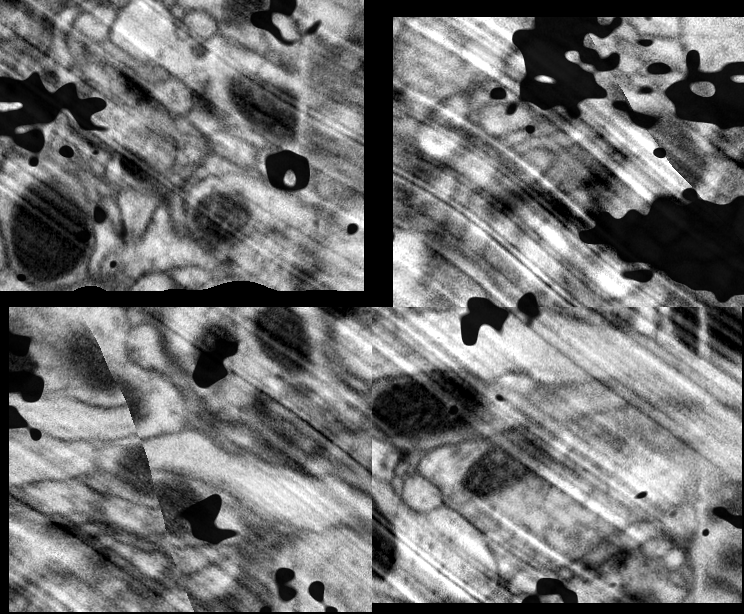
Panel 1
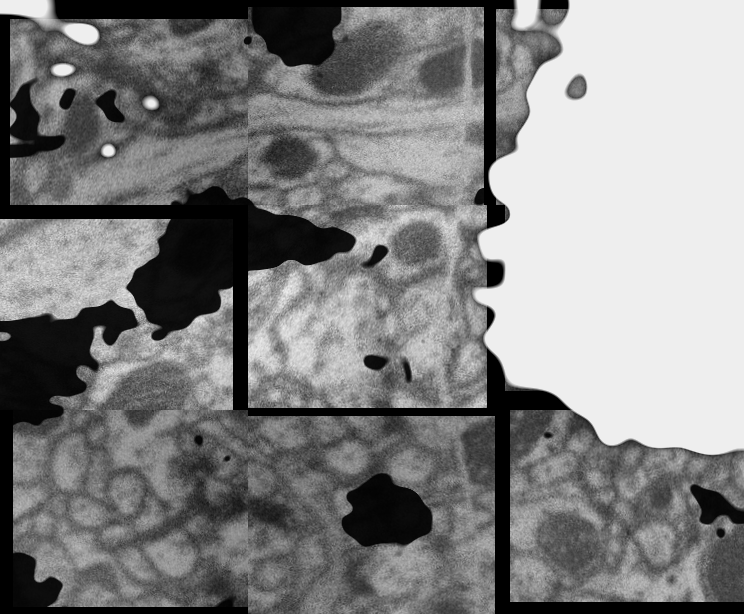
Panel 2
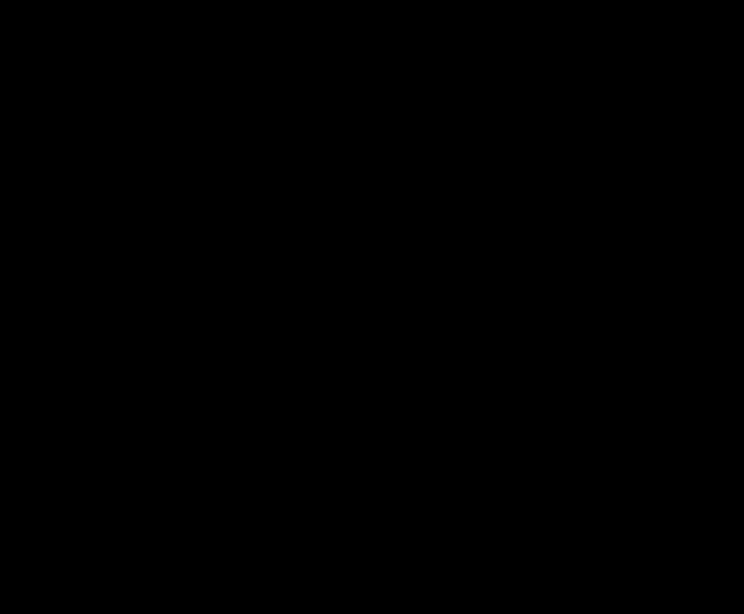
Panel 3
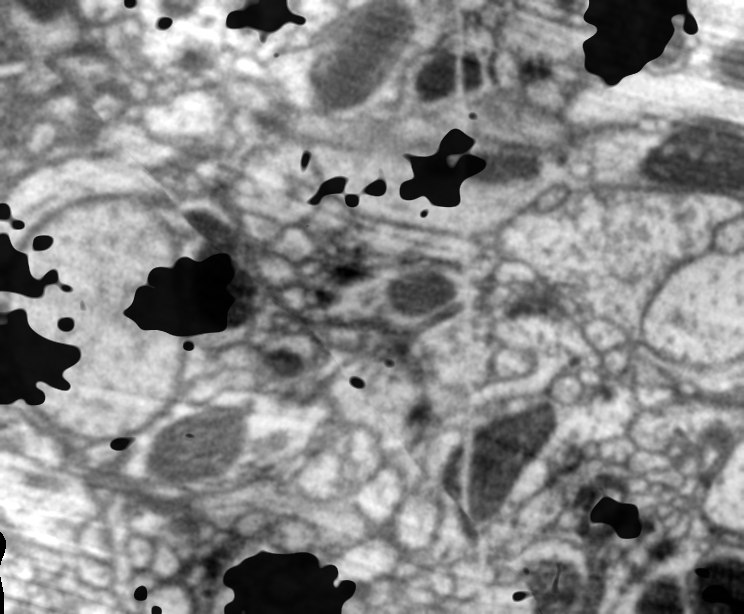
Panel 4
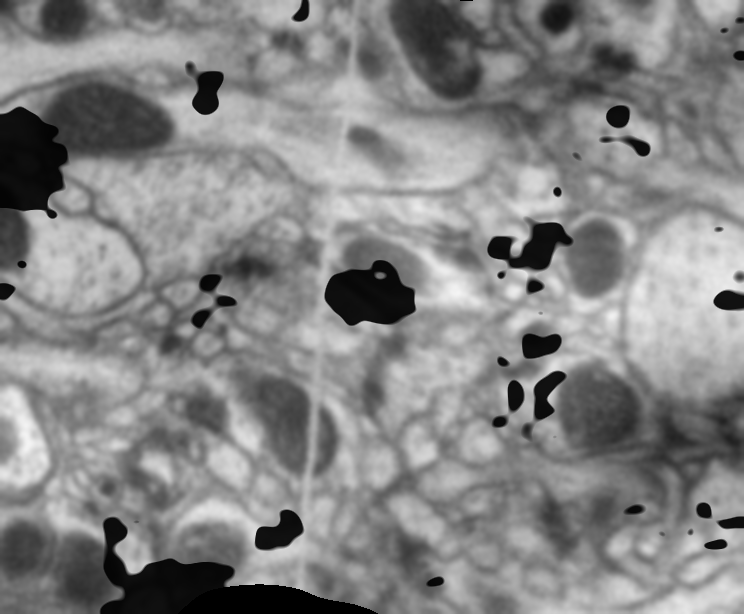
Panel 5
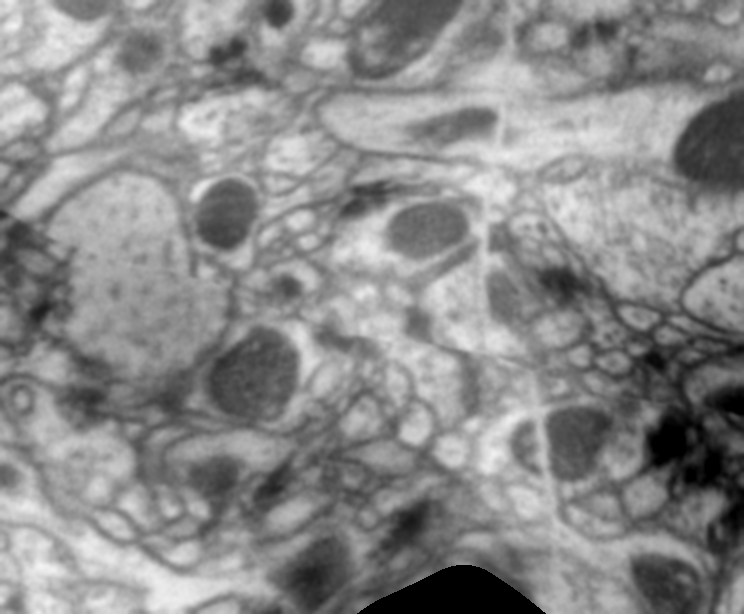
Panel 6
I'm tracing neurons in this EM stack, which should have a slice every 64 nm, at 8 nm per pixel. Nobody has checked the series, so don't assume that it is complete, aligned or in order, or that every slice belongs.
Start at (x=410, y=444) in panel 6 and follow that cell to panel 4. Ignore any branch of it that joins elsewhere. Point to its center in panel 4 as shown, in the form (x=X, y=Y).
(x=380, y=499)

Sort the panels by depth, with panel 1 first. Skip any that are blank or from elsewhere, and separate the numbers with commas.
1, 2, 4, 5, 6

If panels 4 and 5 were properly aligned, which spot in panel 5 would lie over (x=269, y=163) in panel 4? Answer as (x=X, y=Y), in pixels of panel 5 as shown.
(x=530, y=164)

